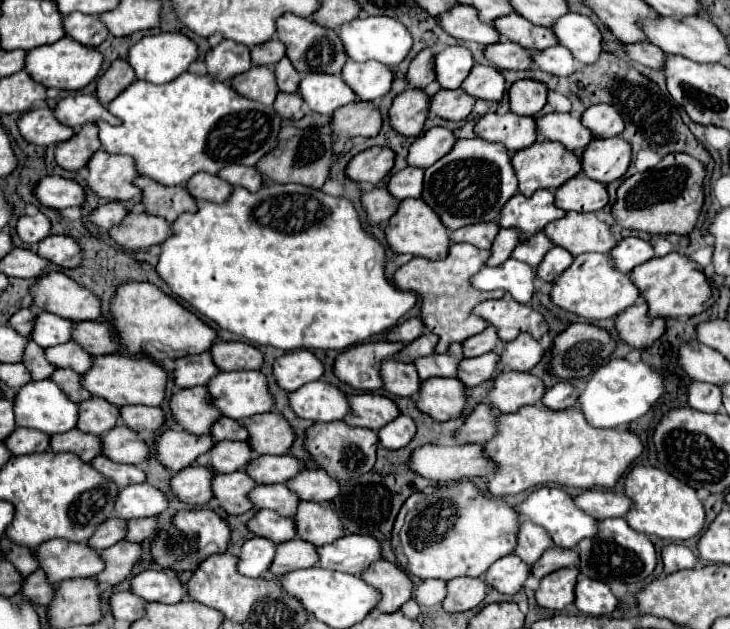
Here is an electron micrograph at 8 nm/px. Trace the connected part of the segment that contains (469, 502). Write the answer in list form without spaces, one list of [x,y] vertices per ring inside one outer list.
[[[470,482],[436,486],[428,496],[412,494],[394,524],[392,552],[398,564],[422,580],[452,580],[458,576],[482,576],[494,560],[508,556],[516,546],[518,516],[514,508],[494,496],[482,496]]]

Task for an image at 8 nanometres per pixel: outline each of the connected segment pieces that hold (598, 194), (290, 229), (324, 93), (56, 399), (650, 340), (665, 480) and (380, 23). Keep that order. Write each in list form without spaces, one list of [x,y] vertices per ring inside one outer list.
[[[580,172],[580,176],[564,182],[560,190],[554,190],[554,202],[566,212],[596,212],[608,204],[608,192],[604,184]]]
[[[270,184],[260,188],[258,192],[248,192],[244,188],[234,188],[228,196],[228,202],[214,204],[214,202],[198,202],[196,214],[182,214],[172,224],[172,234],[162,242],[162,254],[156,264],[158,276],[170,286],[170,290],[186,300],[194,310],[198,310],[208,320],[216,322],[220,328],[262,346],[274,346],[284,352],[290,350],[346,350],[354,344],[360,344],[368,340],[374,334],[382,334],[384,330],[390,330],[396,326],[396,322],[416,304],[416,296],[412,292],[402,292],[394,284],[390,284],[384,278],[384,248],[364,232],[364,228],[358,222],[358,212],[348,200],[326,196],[320,190],[312,190],[308,186],[300,184]]]
[[[308,72],[298,84],[298,94],[308,104],[313,113],[332,116],[332,112],[348,102],[356,100],[356,94],[344,86],[340,76],[317,72]]]
[[[52,380],[28,382],[18,390],[14,398],[14,416],[16,416],[16,426],[34,428],[52,436],[52,434],[60,434],[76,428],[78,404],[74,404],[62,390],[58,390],[58,386],[54,386]]]
[[[644,302],[628,306],[628,310],[620,312],[614,318],[616,330],[620,340],[624,340],[628,346],[646,350],[650,348],[666,330],[666,324],[662,318],[648,318]]]
[[[634,466],[624,480],[624,494],[632,498],[626,522],[644,534],[654,534],[666,540],[688,540],[704,526],[704,508],[694,488],[676,480],[672,474],[654,466]]]
[[[388,16],[354,18],[352,22],[346,22],[346,24],[340,26],[338,38],[342,40],[344,52],[354,62],[378,60],[386,66],[396,66],[406,58],[408,50],[412,48],[412,36],[408,34],[408,30],[404,30],[404,26],[400,26],[400,22],[396,22],[394,18],[388,18]]]

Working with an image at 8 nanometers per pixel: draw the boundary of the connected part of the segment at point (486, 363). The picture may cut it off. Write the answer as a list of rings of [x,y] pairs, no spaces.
[[[494,352],[476,356],[476,358],[464,358],[460,362],[460,366],[458,366],[458,376],[456,378],[460,378],[460,382],[466,388],[478,386],[478,384],[482,384],[482,382],[492,378],[492,374],[498,368],[496,364],[498,364],[498,356]]]

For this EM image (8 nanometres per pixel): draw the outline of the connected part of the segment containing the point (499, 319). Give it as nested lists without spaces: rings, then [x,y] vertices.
[[[512,298],[480,302],[472,314],[492,324],[498,330],[498,338],[502,342],[512,342],[522,332],[528,332],[532,338],[540,340],[548,332],[548,324],[542,314],[526,304],[518,304]]]

